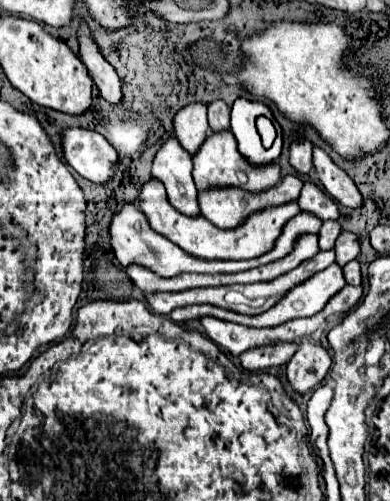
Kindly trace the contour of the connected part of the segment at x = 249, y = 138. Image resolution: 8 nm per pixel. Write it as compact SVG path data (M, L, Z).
M239 97L231 107L231 131L237 139L237 147L243 157L249 159L253 165L263 165L277 161L281 149L265 149L261 145L261 137L255 129L255 119L259 115L265 115L269 119L273 117L273 111L263 103L247 97Z

